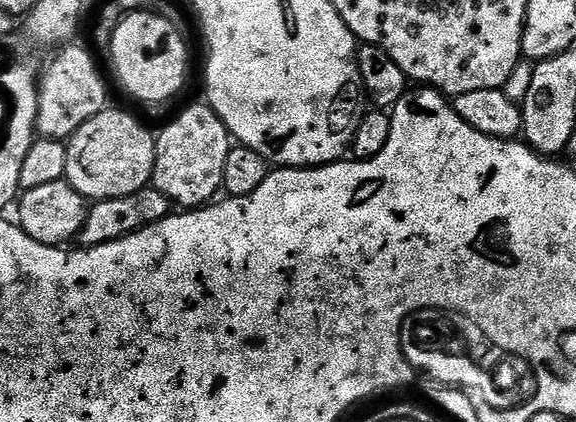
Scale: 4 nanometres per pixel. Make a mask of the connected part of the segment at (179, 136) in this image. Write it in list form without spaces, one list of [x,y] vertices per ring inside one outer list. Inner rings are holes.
[[[202,106],[185,108],[163,132],[158,132],[155,141],[155,172],[151,183],[172,204],[180,203],[183,209],[198,209],[220,194],[225,157],[229,157],[233,146],[232,137],[217,113],[210,106]]]

